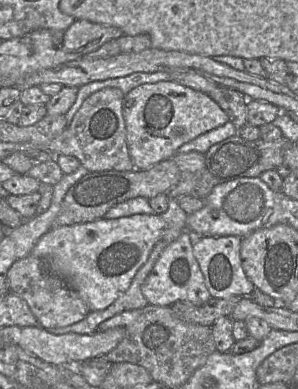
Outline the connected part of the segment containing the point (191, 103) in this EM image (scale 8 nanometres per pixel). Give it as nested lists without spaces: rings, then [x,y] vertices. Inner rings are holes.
[[[173,81],[145,83],[132,89],[124,97],[123,115],[129,155],[137,170],[172,159],[181,146],[229,121],[208,94]]]

